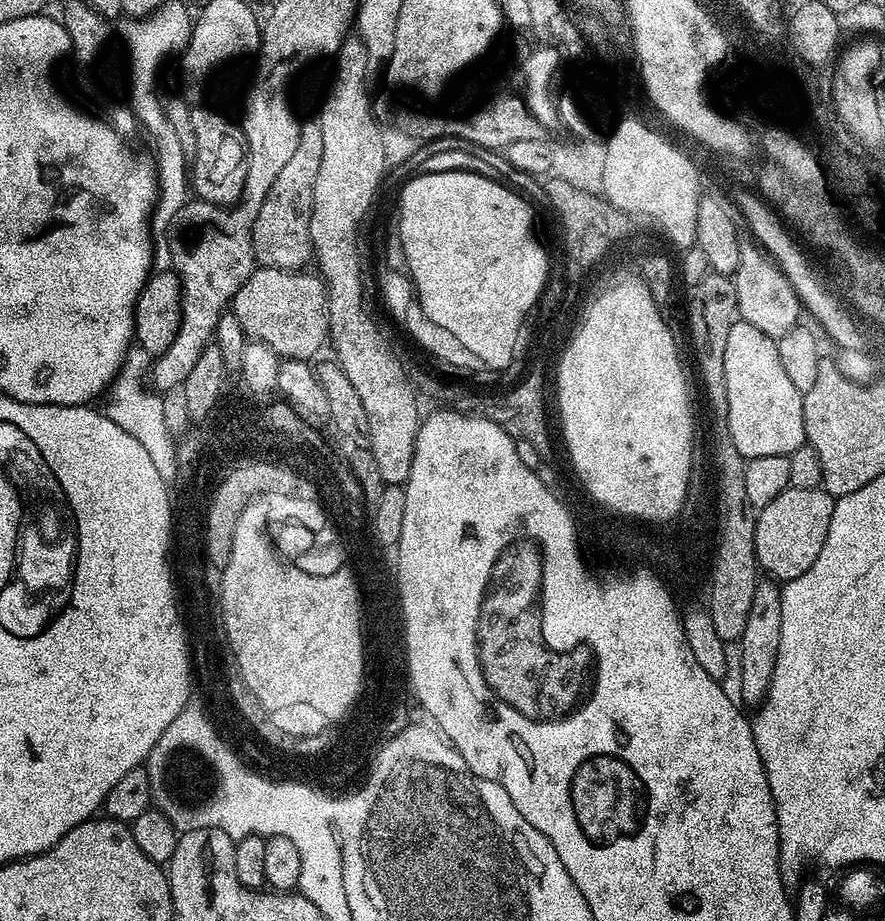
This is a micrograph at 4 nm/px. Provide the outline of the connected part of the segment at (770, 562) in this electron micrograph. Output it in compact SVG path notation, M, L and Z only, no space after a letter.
M789 486L770 502L770 506L759 509L754 516L754 546L759 571L769 572L773 576L769 577L776 582L802 578L802 574L818 562L818 554L822 554L826 534L830 534L830 518L834 518L835 505L836 500L823 486L810 490Z

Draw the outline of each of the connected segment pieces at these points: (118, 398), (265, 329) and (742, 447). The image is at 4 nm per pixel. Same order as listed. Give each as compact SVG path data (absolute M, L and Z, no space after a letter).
M139 346L129 348L128 355L124 357L124 366L120 369L120 375L112 381L107 389L108 408L106 407L106 414L115 424L122 426L122 430L126 430L126 434L131 434L144 447L146 454L150 454L158 474L162 474L165 482L172 482L178 476L178 444L175 439L172 441L172 428L168 425L168 416L164 413L164 404L159 400L161 397L151 387L149 387L150 389L142 388L136 381L140 376L139 368L144 368L147 364L149 367L150 357L147 352L141 350Z
M257 267L256 271L246 278L246 282L238 290L231 303L238 322L242 322L245 336L261 340L266 346L275 350L276 355L289 360L313 359L312 355L329 339L328 334L328 285L323 276L315 271L293 270L290 268Z
M737 322L726 338L726 394L728 395L727 434L741 456L782 454L798 450L806 443L804 397L790 382L778 358L776 340L758 328Z

